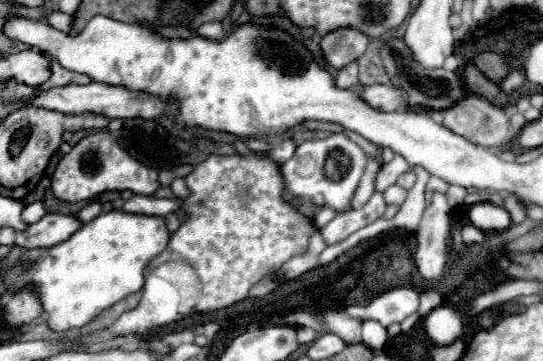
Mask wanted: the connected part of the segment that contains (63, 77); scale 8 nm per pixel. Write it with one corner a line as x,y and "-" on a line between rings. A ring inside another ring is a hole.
51,59
51,77
47,83
43,83
37,93
41,91
47,91
47,89
55,89
55,87
65,87
65,85
87,85
91,83
91,79
87,75
79,75
79,73
73,73
73,71
67,71
63,69
55,59

